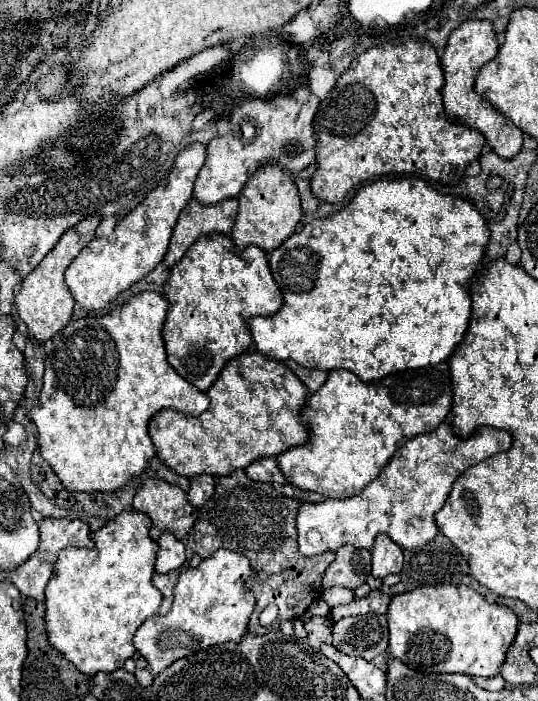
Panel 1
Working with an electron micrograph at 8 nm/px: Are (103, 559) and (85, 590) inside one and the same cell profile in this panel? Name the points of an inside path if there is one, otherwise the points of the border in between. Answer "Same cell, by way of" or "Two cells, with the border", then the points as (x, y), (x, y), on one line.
Same cell, by way of (100, 579)

